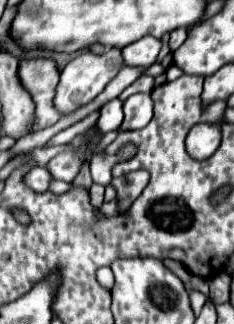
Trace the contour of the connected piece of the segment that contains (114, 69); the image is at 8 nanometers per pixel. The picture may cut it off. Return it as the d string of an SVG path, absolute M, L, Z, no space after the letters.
M107 48L103 54L93 54L93 52L83 52L77 58L73 58L63 70L61 70L61 82L57 86L57 96L55 104L59 112L69 114L77 110L83 104L89 104L97 94L103 92L103 88L117 76L117 72L125 66L121 48Z

